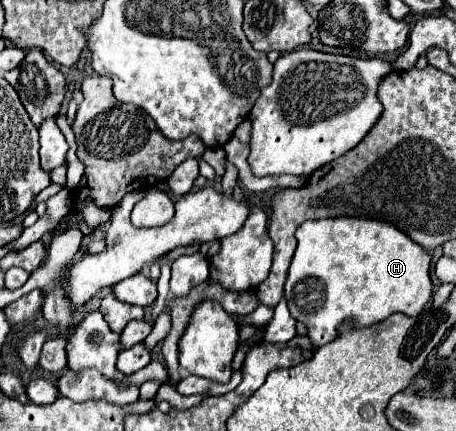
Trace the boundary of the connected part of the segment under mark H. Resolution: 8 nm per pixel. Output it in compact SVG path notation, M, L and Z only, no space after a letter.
M322 218L306 220L296 230L296 252L288 268L288 280L284 284L284 296L288 300L290 314L308 324L308 338L314 346L324 346L326 342L340 336L340 326L350 322L352 326L372 326L388 316L402 312L406 316L418 316L432 298L430 280L430 256L428 252L414 244L404 232L386 224L382 220L370 218Z

